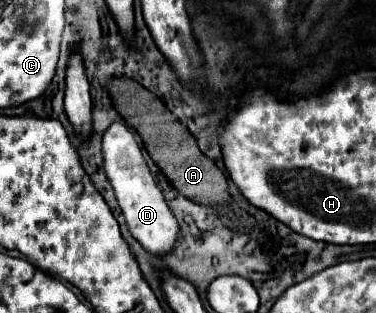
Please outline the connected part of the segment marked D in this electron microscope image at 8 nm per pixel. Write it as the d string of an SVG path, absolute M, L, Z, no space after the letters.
M113 123L105 131L103 167L105 167L107 179L111 181L115 189L115 197L125 215L131 235L145 247L145 251L149 251L155 257L167 257L169 253L173 253L173 245L177 243L177 237L179 237L179 223L173 211L169 209L169 205L165 203L161 189L155 185L155 179L143 159L143 153L125 123Z

